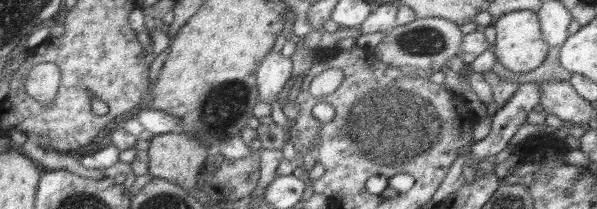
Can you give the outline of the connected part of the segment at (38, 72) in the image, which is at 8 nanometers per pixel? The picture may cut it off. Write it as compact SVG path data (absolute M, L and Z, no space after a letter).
M36 64L25 80L25 88L33 101L46 107L57 97L60 80L61 69L56 64L50 68L46 64Z

